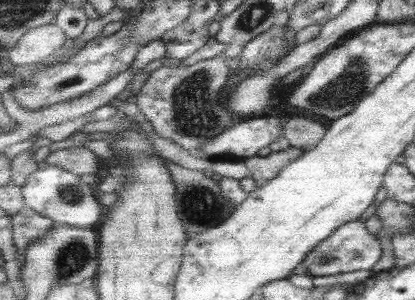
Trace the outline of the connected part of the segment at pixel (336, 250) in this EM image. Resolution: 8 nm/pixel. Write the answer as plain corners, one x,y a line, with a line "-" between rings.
359,219
347,222
334,230
325,240
322,240
307,256
302,264
309,270
309,276
333,276
355,270
372,270
381,258
381,244
377,235
373,235
365,228
365,223

